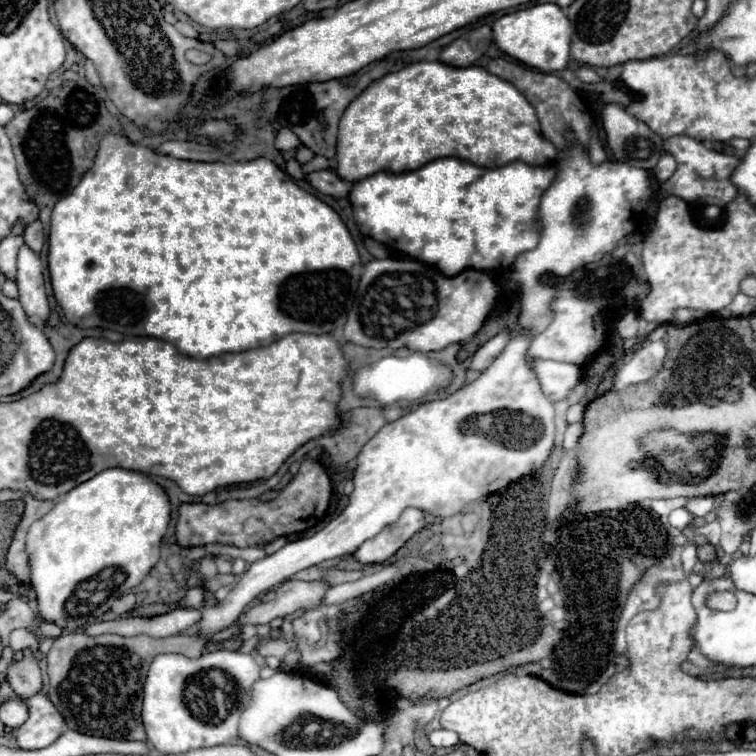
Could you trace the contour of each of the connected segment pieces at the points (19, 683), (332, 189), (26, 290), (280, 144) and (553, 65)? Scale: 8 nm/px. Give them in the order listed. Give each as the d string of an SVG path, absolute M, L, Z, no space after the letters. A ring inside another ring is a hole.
M31 649L23 651L21 661L11 661L5 671L5 681L21 697L31 697L41 691L41 671Z
M313 171L307 173L305 179L323 195L331 195L331 197L345 197L351 189L351 185L343 179L339 179L333 171Z
M23 245L17 255L17 285L19 301L29 317L35 317L37 325L43 325L43 317L49 313L41 257L31 247Z
M281 127L279 133L277 133L277 139L275 139L275 147L279 151L285 151L285 147L291 147L291 149L297 149L301 145L301 141L295 137L295 133L291 133L291 129L287 127Z
M541 3L499 17L493 23L493 39L501 51L539 71L553 73L563 71L569 65L571 23L567 21L561 7L555 3Z

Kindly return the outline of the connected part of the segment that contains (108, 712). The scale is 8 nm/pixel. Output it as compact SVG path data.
M63 633L55 639L47 653L49 665L49 699L63 715L69 729L109 739L135 739L145 741L145 729L141 723L141 695L143 681L151 657L155 653L183 653L185 657L199 657L203 645L211 637L173 635L155 639L147 635L121 637L121 635L85 635Z

